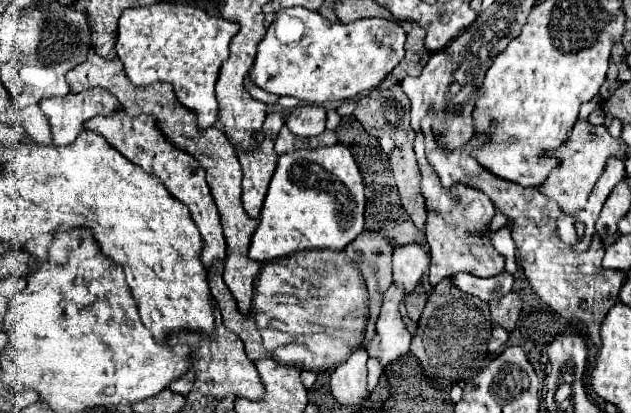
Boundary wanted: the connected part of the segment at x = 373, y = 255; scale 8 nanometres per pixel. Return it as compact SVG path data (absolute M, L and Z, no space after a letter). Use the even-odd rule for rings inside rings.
M363 231L353 243L345 247L345 253L349 259L353 259L367 283L369 297L371 297L371 309L369 309L369 323L365 331L365 339L361 343L361 349L367 347L369 339L375 335L375 321L381 309L381 299L389 285L393 283L391 279L391 245L381 233L367 233Z

